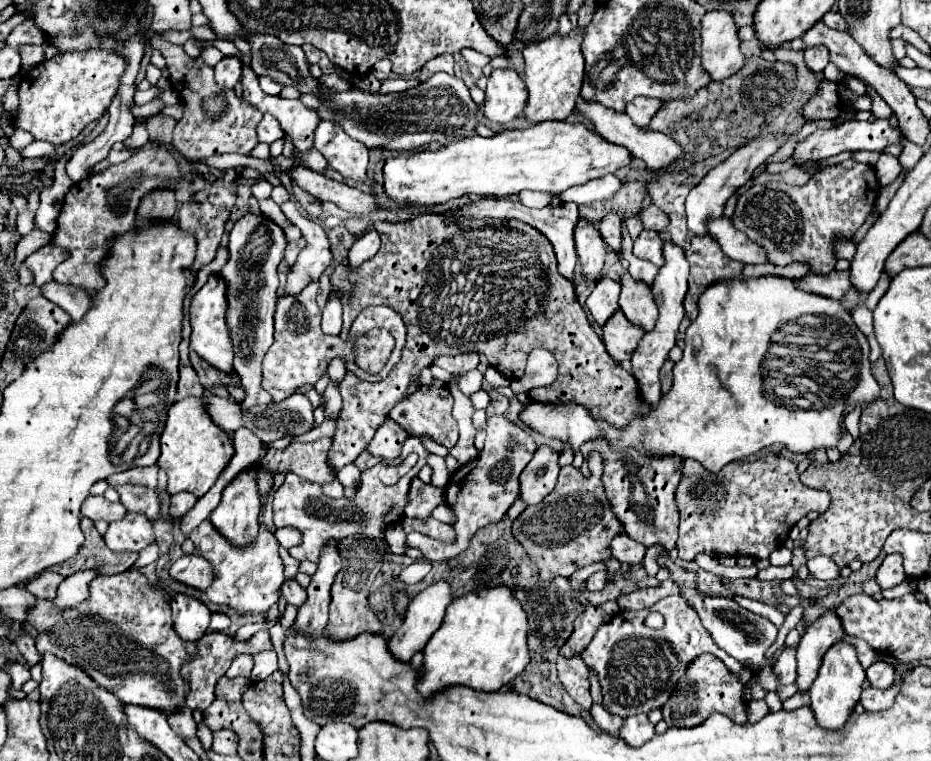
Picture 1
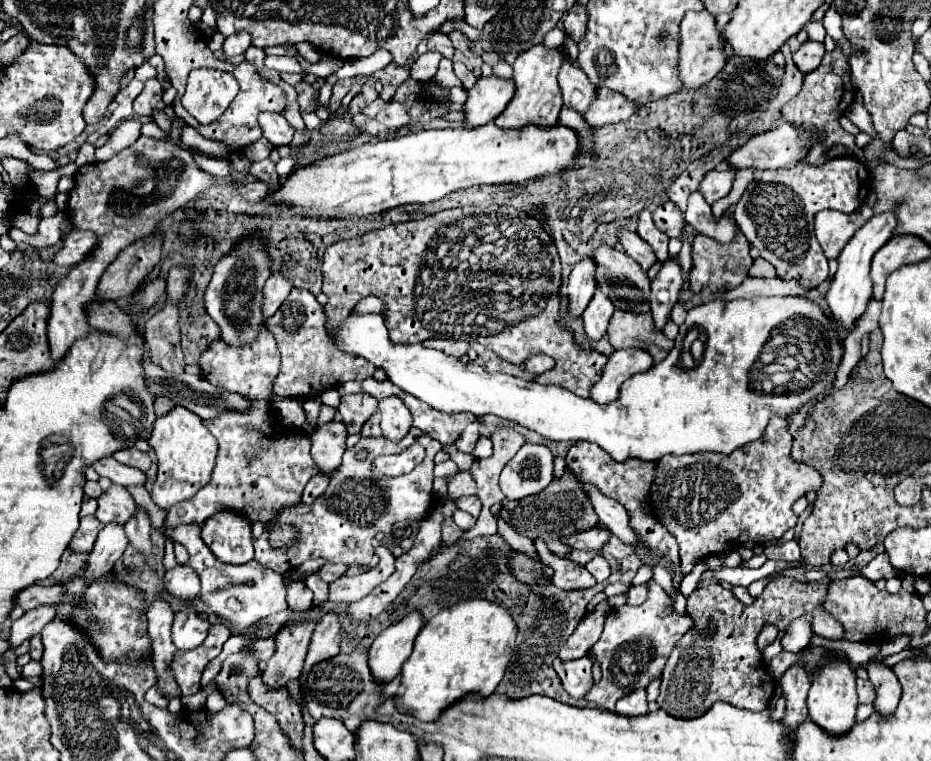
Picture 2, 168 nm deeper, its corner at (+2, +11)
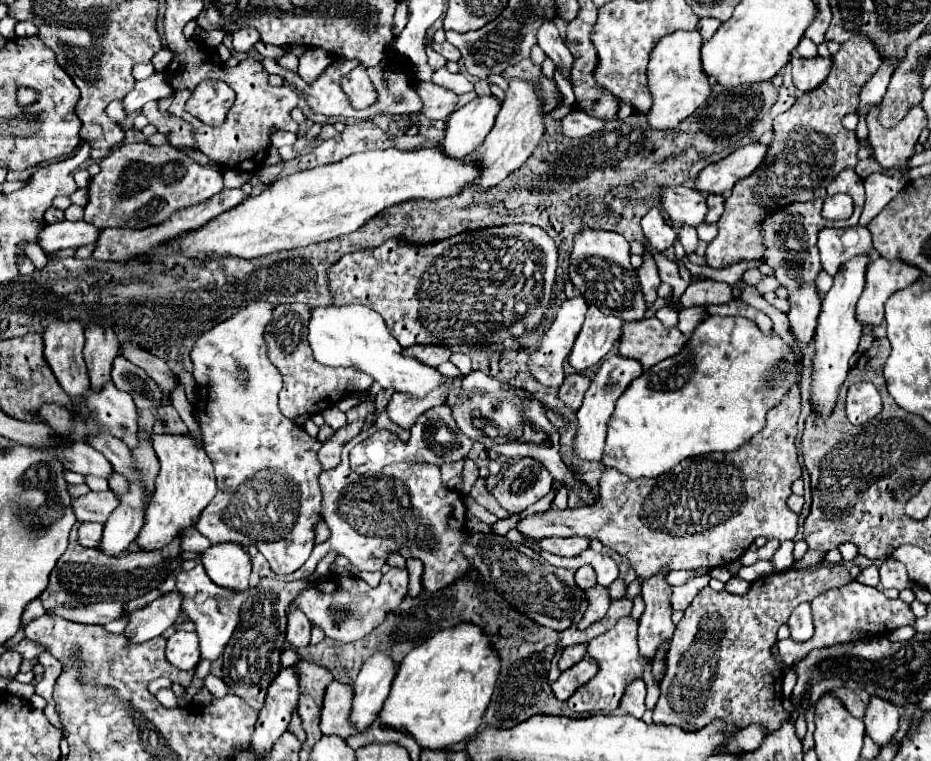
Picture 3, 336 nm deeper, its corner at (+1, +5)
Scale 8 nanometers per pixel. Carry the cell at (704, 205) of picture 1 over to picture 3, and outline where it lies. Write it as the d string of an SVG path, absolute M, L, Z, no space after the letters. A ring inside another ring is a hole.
M709 195L707 197L707 215L705 215L705 223L715 223L721 215L723 215L723 197L717 195Z

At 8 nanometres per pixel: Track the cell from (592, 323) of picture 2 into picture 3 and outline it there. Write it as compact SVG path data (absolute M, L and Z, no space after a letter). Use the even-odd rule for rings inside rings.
M589 307L585 323L577 335L573 351L569 355L569 365L575 373L581 373L597 365L621 337L623 321L611 315L603 315L597 307Z

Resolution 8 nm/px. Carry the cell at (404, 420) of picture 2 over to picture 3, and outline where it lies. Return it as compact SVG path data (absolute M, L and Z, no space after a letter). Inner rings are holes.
M447 379L445 389L435 389L431 393L427 393L423 399L413 399L407 393L395 393L387 405L387 415L393 419L393 423L401 425L401 427L411 427L411 423L415 423L415 419L431 409L433 405L443 405L447 401L447 387L451 385L451 379Z

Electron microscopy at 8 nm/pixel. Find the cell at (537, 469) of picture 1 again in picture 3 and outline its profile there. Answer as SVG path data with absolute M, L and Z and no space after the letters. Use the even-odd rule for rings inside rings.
M523 457L503 473L493 489L493 497L503 509L515 515L545 497L551 489L551 481L553 477L543 463Z

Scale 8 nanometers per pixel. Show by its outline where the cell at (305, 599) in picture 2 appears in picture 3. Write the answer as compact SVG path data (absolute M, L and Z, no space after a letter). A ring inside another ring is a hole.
M289 611L289 627L287 627L287 643L293 647L307 647L311 635L311 623L301 611Z

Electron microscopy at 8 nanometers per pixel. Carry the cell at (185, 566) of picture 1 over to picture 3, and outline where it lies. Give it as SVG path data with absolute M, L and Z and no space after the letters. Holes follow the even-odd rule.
M167 593L147 607L141 607L129 615L123 635L131 643L145 643L153 637L159 637L167 627L171 627L179 615L179 595Z

